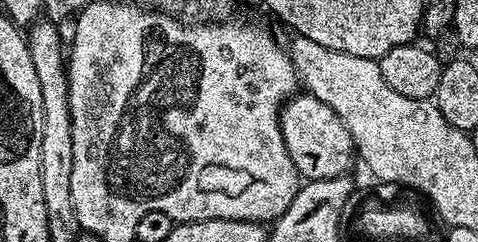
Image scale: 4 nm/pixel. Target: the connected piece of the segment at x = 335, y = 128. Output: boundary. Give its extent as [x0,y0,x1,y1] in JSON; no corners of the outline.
[280,94,356,181]

